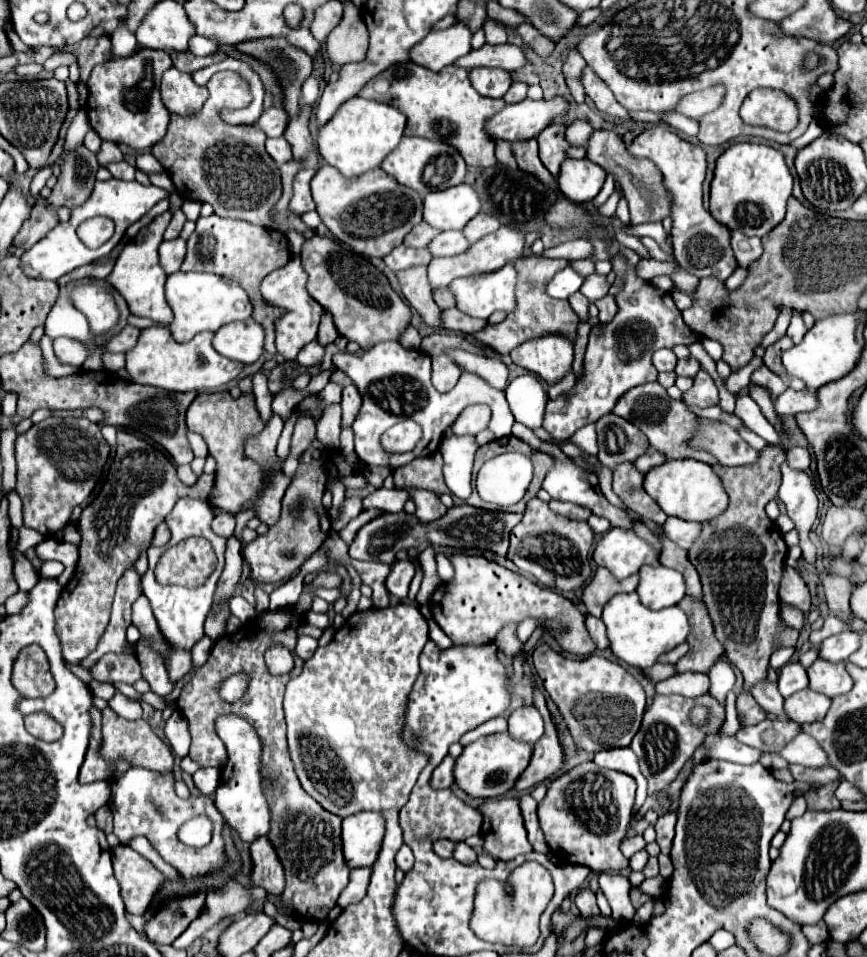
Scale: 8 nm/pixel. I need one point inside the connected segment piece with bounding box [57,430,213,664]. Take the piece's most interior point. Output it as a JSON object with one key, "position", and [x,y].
{"position":[142,487]}

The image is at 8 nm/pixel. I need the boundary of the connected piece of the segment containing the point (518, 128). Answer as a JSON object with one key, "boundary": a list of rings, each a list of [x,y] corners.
{"boundary":[[[561,98],[555,100],[523,100],[517,104],[505,104],[501,112],[485,120],[485,132],[493,140],[527,140],[537,136],[543,128],[549,126],[551,118],[563,114],[567,102]]]}

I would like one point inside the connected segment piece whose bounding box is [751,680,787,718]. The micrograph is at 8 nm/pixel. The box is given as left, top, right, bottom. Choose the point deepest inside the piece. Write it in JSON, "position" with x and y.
{"position":[767,695]}

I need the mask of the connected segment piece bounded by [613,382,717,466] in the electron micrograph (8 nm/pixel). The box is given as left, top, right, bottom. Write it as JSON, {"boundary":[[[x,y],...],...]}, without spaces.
{"boundary":[[[649,382],[649,384],[637,386],[637,388],[631,388],[625,396],[621,396],[617,406],[613,408],[613,414],[617,414],[617,416],[629,420],[631,424],[635,424],[637,428],[641,428],[641,432],[645,432],[645,436],[649,438],[649,444],[657,452],[663,452],[667,458],[695,458],[695,460],[711,464],[711,466],[717,464],[715,456],[711,456],[709,452],[703,452],[703,450],[695,450],[691,446],[691,436],[695,436],[699,432],[701,418],[697,414],[693,414],[691,410],[687,410],[687,406],[681,400],[669,398],[665,388],[659,382]]]}

